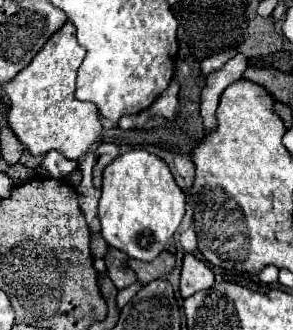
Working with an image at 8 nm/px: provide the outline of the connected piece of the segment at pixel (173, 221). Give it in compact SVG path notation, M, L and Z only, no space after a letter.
M142 149L128 151L116 157L104 169L102 197L98 207L98 217L102 223L102 237L106 243L118 251L124 251L132 259L154 261L162 251L166 241L178 229L184 217L186 195L176 185L168 165Z

